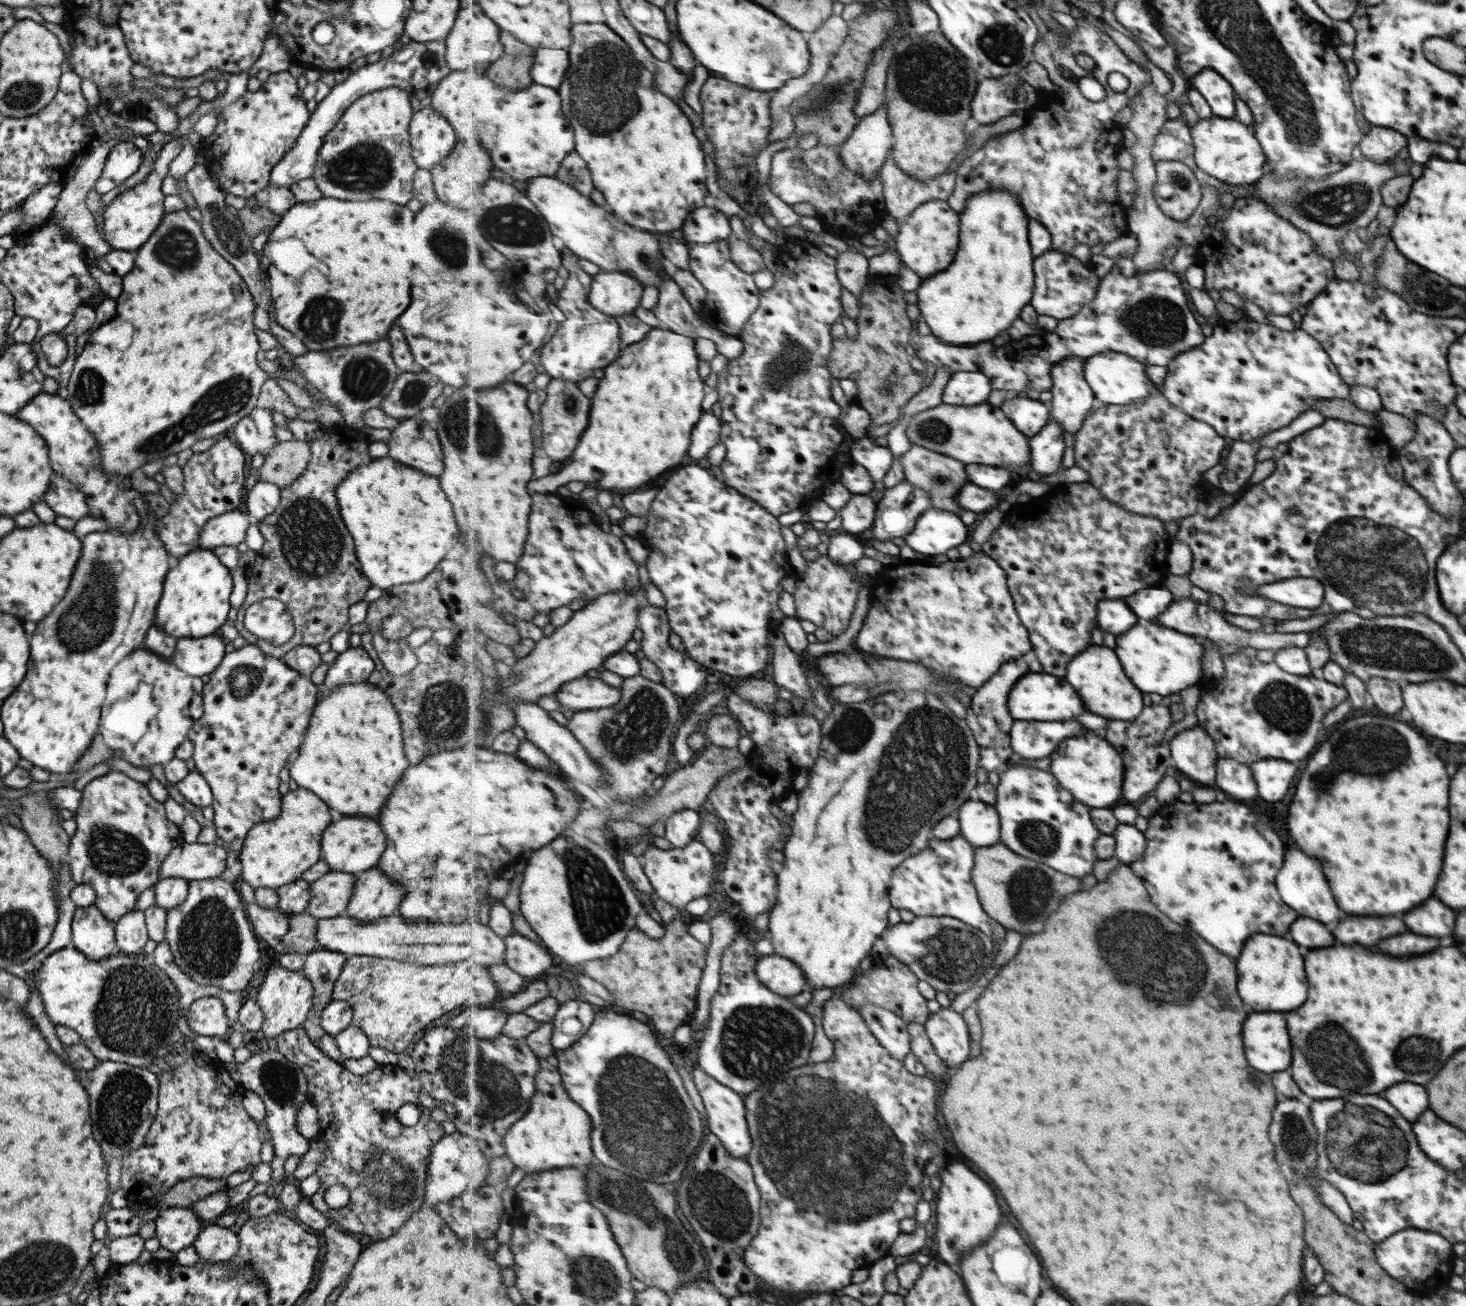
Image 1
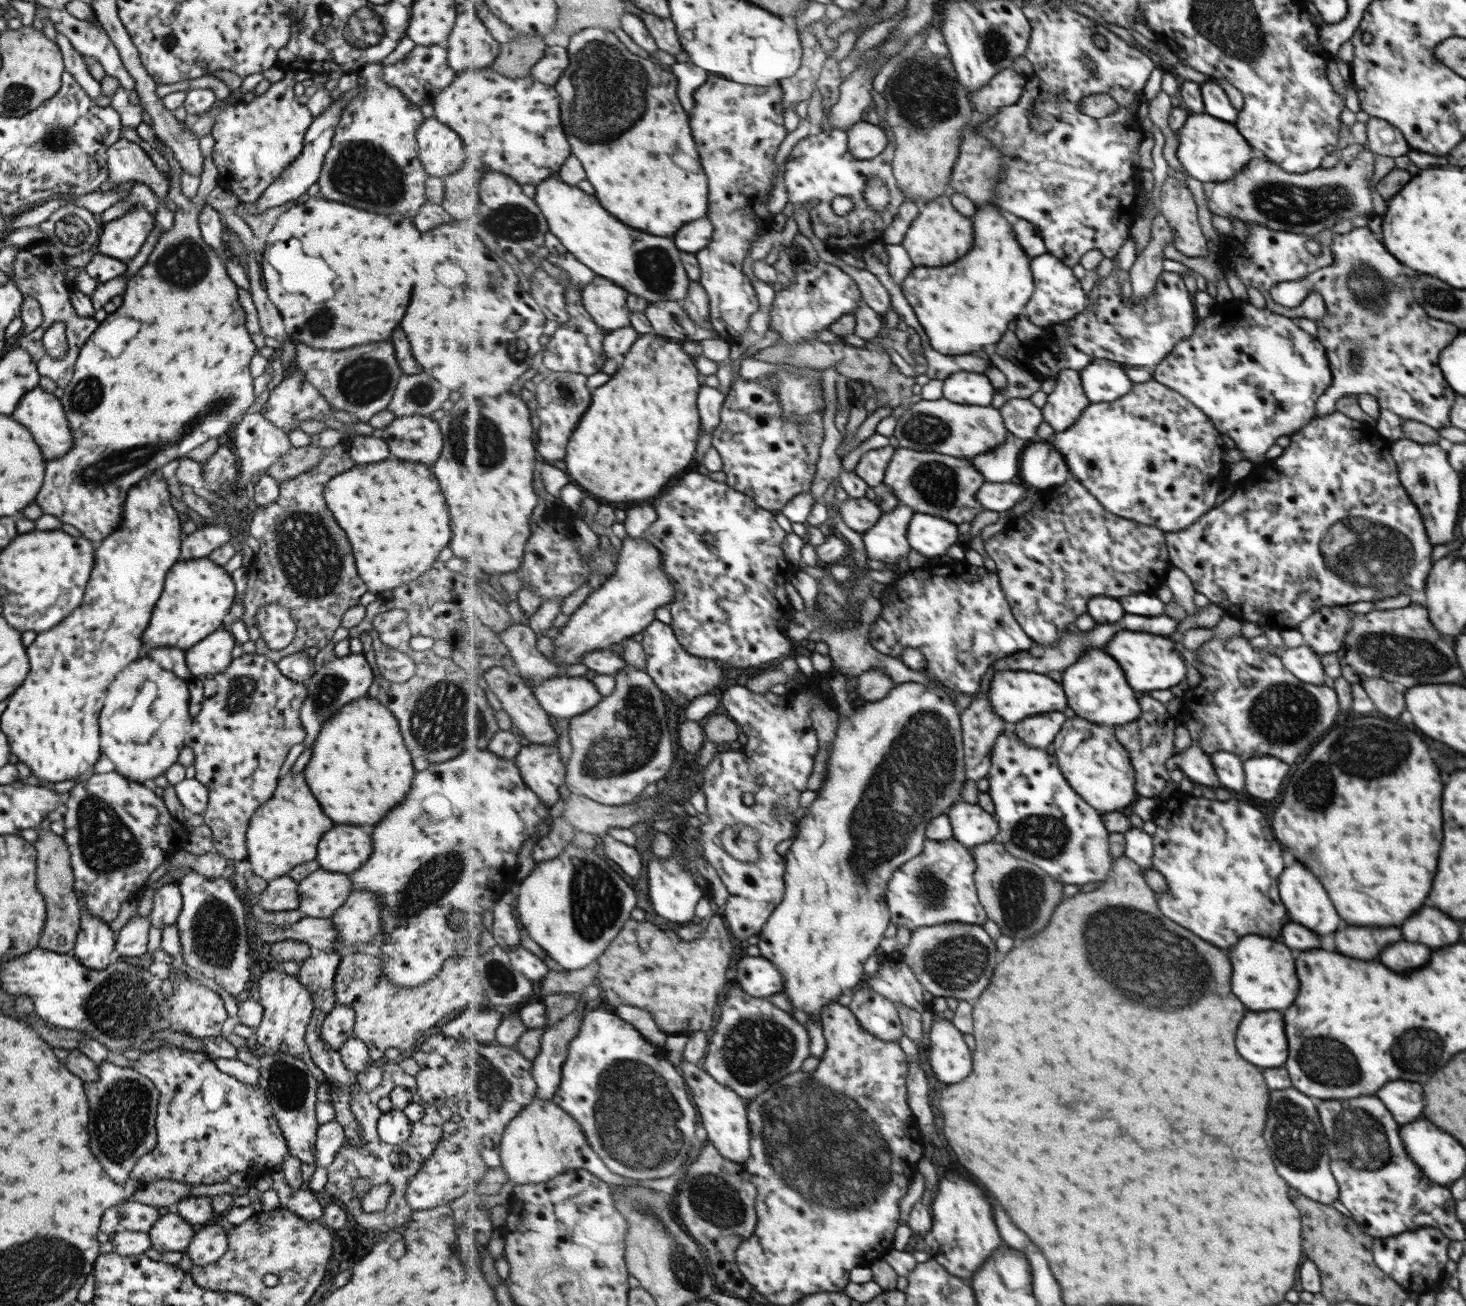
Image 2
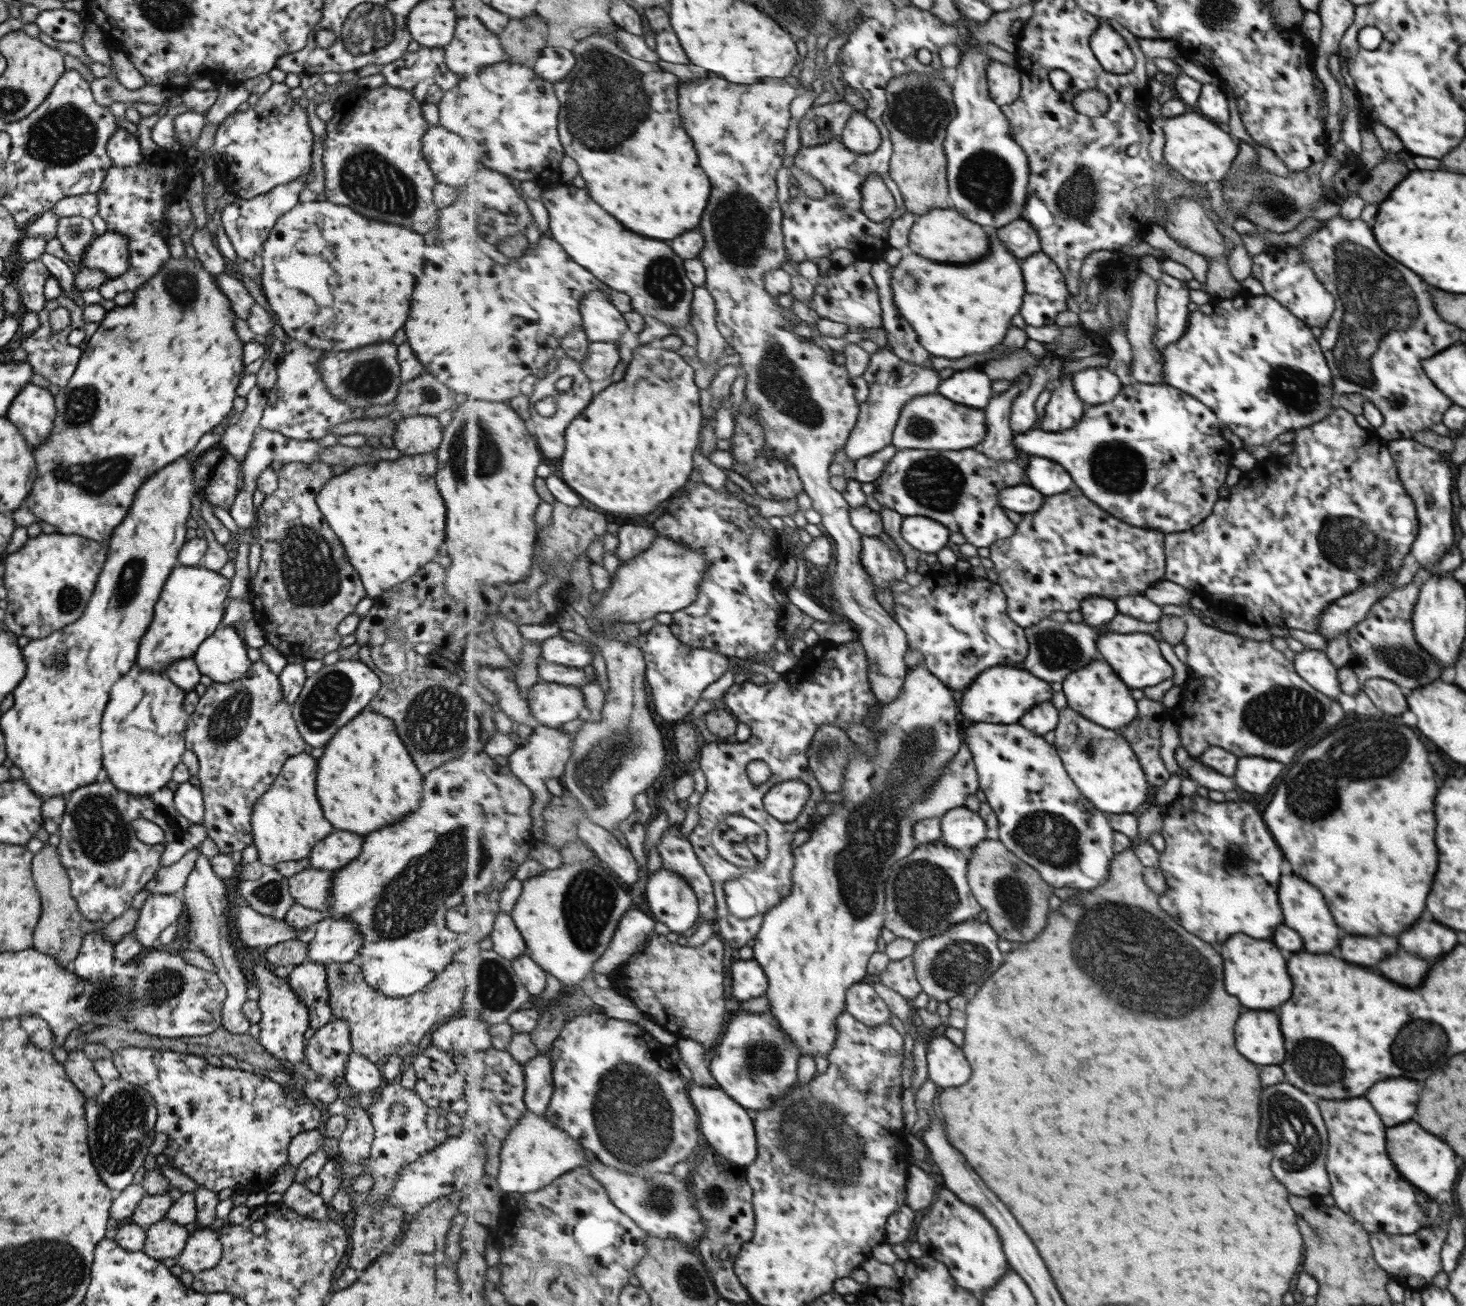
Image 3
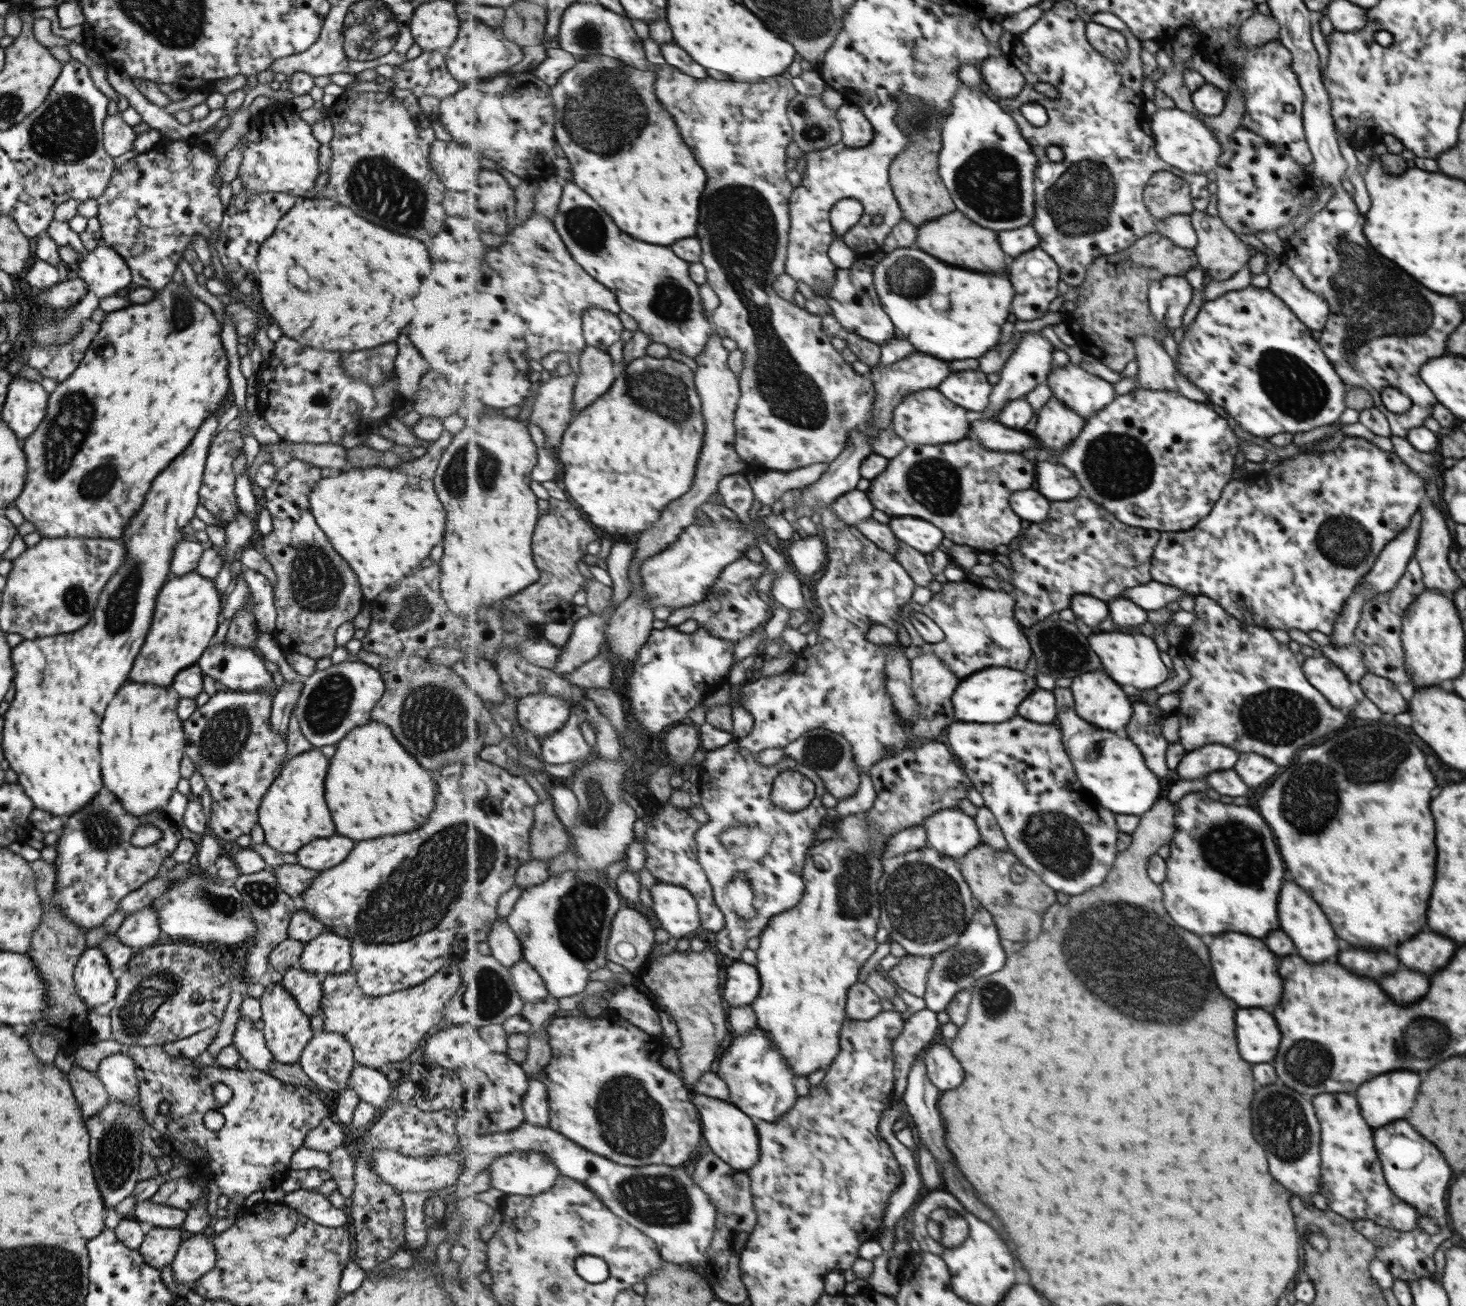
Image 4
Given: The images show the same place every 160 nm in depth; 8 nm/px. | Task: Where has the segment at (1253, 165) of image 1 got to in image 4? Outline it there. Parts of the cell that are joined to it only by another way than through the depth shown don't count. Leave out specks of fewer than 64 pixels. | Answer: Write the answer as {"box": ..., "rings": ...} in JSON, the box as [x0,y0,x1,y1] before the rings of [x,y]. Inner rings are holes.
{"box":[1145,107,1223,175],"rings":[[[1177,107],[1157,108],[1151,116],[1145,118],[1149,121],[1151,138],[1155,142],[1155,152],[1163,162],[1187,174],[1203,175],[1204,172],[1217,168],[1223,148],[1213,132],[1207,130],[1202,122],[1191,113],[1179,110]]]}

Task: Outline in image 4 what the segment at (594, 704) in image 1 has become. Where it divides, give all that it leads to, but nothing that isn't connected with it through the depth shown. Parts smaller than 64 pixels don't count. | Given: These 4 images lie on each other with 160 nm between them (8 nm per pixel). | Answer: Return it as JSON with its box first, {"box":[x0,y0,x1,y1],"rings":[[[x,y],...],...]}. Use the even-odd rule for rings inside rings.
{"box":[517,693,572,740],"rings":[[[537,693],[518,701],[517,722],[529,730],[536,740],[561,730],[572,715],[571,704],[560,696]]]}

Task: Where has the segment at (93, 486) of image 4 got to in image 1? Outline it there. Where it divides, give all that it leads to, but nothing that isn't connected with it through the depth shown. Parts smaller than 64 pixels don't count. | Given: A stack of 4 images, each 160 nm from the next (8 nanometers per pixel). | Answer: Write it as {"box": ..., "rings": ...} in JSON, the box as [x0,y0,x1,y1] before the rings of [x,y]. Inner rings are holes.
{"box":[43,210,269,521],"rings":[[[186,210],[172,211],[164,213],[153,234],[134,252],[134,263],[132,270],[122,276],[121,294],[115,300],[115,318],[111,318],[107,324],[95,329],[86,340],[81,353],[75,357],[72,371],[66,386],[67,396],[73,412],[79,417],[83,426],[92,434],[98,446],[100,454],[100,468],[103,474],[108,477],[115,474],[115,478],[127,478],[131,472],[141,469],[141,466],[152,460],[164,459],[169,454],[177,454],[180,450],[189,448],[197,440],[212,438],[221,432],[230,431],[233,425],[243,418],[253,407],[255,407],[261,385],[269,375],[259,367],[255,360],[257,354],[258,340],[254,333],[253,323],[253,302],[251,302],[248,288],[243,288],[244,282],[237,275],[222,256],[215,252],[208,240],[203,236],[199,222],[191,218]],[[123,324],[131,326],[129,342],[119,342],[119,332],[123,332]],[[105,330],[109,332],[109,344],[103,344],[101,340],[105,338]],[[53,476],[47,492],[43,494],[43,502],[59,516],[73,519],[74,521],[90,516],[87,509],[87,497],[79,494],[75,483],[67,482],[63,478]]]}

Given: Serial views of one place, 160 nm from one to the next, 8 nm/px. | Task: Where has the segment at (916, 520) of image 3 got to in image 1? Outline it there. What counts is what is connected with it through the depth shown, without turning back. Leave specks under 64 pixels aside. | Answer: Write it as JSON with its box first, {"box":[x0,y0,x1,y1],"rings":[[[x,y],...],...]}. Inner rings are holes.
{"box":[903,508,969,558],"rings":[[[931,508],[919,517],[915,530],[903,537],[914,552],[927,558],[947,554],[967,542],[969,530],[961,518],[949,510]]]}

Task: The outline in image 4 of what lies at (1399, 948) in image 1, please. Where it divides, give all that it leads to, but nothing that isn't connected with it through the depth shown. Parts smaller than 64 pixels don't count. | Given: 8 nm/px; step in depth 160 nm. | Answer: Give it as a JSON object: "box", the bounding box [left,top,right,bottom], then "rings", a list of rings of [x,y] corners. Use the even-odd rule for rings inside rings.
{"box":[1379,968,1427,1006],"rings":[[[1399,968],[1395,970],[1395,974],[1387,974],[1387,978],[1379,982],[1379,986],[1383,986],[1383,990],[1387,990],[1387,994],[1395,998],[1395,1002],[1399,1002],[1401,1006],[1407,1006],[1417,1002],[1421,996],[1425,996],[1427,978],[1419,972]]]}

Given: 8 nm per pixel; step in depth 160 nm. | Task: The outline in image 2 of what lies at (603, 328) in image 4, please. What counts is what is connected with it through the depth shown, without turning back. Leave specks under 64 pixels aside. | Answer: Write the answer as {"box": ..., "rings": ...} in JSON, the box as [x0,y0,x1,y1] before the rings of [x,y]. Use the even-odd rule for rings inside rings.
{"box":[582,276,631,334],"rings":[[[601,276],[582,290],[583,304],[606,334],[631,325],[630,295],[627,289]]]}

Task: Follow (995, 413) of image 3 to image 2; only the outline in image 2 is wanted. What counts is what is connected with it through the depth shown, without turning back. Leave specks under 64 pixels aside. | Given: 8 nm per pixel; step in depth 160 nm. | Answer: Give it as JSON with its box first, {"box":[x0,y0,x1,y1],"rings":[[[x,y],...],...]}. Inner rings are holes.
{"box":[971,432,1025,483],"rings":[[[1012,432],[1008,434],[1003,448],[987,454],[980,454],[971,461],[983,476],[991,483],[1011,483],[1019,480],[1021,475],[1021,454],[1025,449],[1024,439]]]}

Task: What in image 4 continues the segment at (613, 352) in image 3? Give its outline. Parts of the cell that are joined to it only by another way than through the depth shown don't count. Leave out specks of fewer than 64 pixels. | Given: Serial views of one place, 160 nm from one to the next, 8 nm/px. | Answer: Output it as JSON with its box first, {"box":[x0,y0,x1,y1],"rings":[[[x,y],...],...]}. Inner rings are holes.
{"box":[575,345,619,415],"rings":[[[591,345],[579,356],[579,368],[580,375],[575,389],[575,415],[601,398],[614,385],[619,375],[610,353]]]}

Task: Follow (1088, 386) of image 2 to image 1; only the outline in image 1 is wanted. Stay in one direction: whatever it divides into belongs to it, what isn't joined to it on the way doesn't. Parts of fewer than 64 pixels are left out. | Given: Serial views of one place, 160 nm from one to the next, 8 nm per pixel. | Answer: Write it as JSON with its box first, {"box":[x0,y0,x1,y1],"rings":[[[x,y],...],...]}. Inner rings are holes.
{"box":[1086,351,1162,405],"rings":[[[1107,351],[1086,359],[1086,379],[1095,391],[1098,404],[1127,405],[1145,398],[1148,394],[1162,391],[1146,375],[1146,365],[1137,362],[1131,355]]]}

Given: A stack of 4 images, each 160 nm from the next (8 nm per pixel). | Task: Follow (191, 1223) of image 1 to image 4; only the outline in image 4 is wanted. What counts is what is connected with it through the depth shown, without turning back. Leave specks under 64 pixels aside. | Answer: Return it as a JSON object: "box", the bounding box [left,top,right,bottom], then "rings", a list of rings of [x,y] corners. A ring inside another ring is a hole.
{"box":[135,1227,181,1270],"rings":[[[153,1227],[144,1234],[144,1239],[135,1251],[145,1264],[159,1270],[162,1266],[170,1264],[181,1241],[178,1228]]]}

